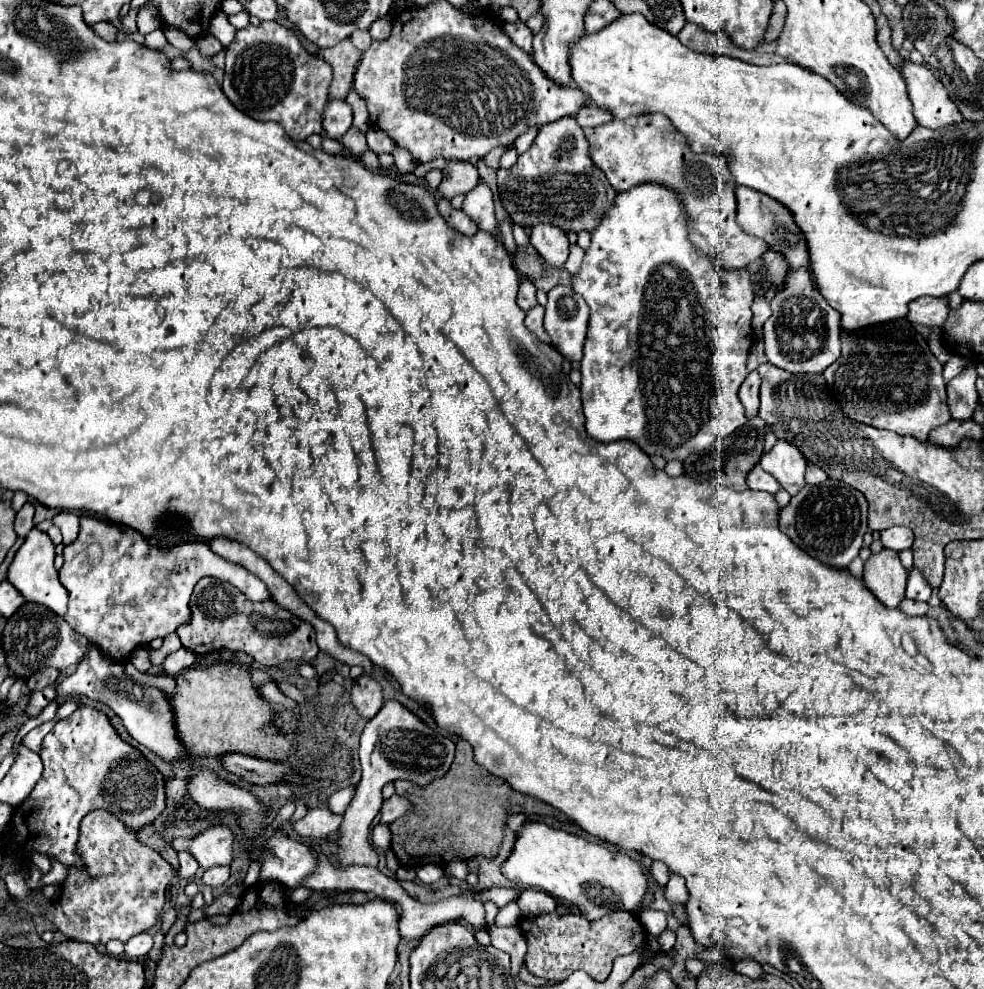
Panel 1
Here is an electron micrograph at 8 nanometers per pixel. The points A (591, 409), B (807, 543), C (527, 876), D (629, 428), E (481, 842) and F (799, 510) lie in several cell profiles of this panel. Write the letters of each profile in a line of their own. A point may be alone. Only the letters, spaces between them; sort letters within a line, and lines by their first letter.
A D
B F
C
E

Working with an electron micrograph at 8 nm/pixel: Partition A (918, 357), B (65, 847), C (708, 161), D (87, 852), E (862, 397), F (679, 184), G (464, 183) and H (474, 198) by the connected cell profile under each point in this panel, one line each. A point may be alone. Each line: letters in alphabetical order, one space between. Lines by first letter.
A E
B
C F
D
G
H

